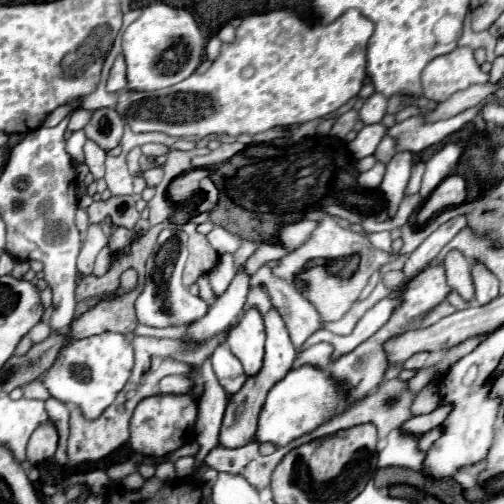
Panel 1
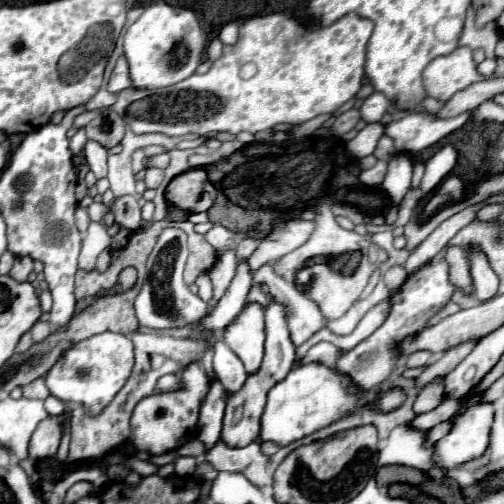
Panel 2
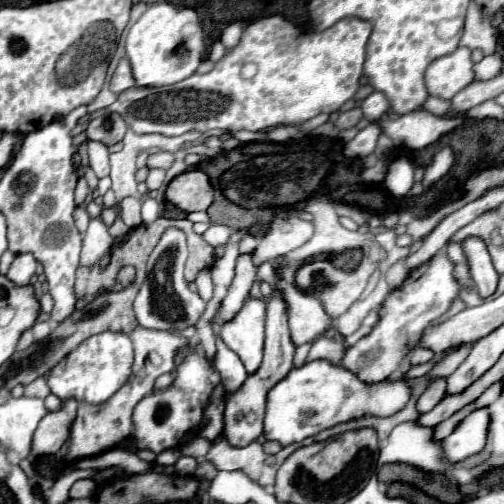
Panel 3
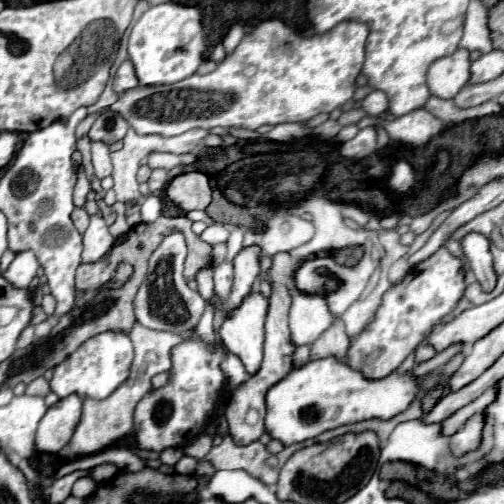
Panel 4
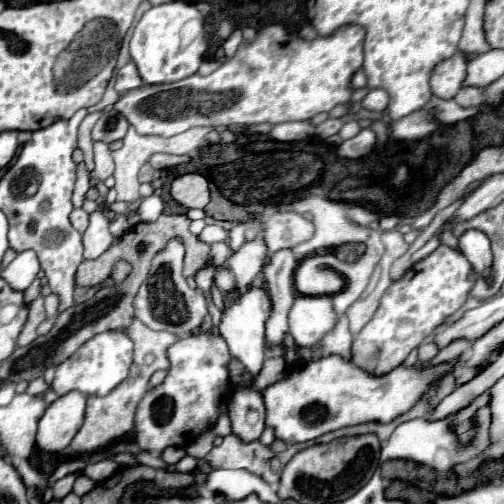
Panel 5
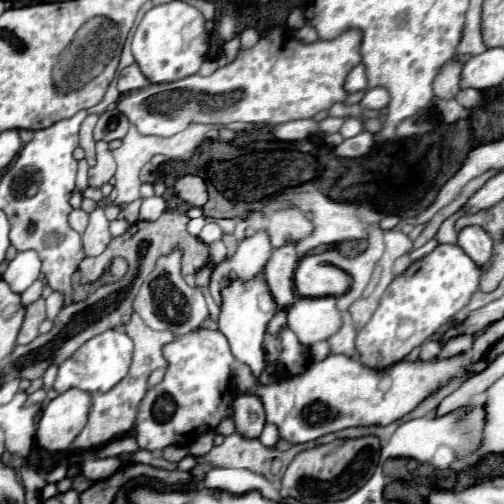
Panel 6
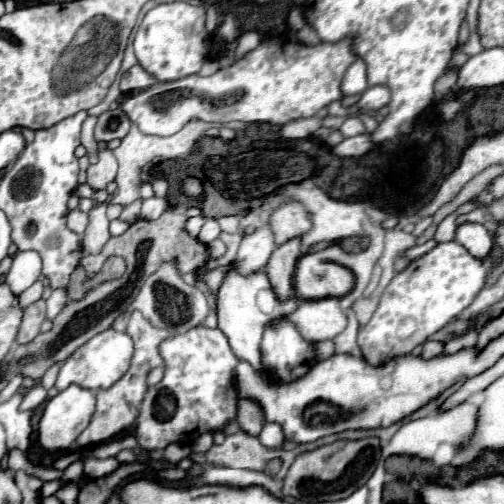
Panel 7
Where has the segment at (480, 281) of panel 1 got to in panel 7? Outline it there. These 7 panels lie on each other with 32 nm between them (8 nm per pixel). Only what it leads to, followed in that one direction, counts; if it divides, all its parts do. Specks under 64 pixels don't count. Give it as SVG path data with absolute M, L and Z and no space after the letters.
M462 224L456 230L456 242L462 244L478 260L486 260L492 252L494 240L482 224Z

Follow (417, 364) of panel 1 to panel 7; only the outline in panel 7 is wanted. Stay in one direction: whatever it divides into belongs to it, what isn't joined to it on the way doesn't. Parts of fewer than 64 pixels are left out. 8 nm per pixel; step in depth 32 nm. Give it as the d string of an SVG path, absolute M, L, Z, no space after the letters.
M428 340L428 342L422 344L422 354L420 356L424 356L424 360L430 360L430 358L438 356L442 352L442 348L444 348L444 342L432 342L432 340Z

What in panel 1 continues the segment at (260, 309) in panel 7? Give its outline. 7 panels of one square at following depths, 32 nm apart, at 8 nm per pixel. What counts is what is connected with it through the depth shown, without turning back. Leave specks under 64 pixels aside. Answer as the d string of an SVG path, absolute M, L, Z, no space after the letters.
M250 308L242 320L230 328L226 344L230 346L232 354L242 362L246 376L256 376L262 368L264 358L264 324L262 316L256 308Z

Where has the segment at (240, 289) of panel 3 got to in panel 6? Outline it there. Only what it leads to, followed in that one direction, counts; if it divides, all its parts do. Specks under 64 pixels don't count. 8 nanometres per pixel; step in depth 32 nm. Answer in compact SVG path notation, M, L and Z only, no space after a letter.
M258 232L250 238L246 238L238 246L236 254L232 258L224 260L222 264L218 264L216 268L230 268L230 272L238 280L252 280L258 274L262 274L262 268L266 266L270 254L272 254L272 246L270 246L266 232Z

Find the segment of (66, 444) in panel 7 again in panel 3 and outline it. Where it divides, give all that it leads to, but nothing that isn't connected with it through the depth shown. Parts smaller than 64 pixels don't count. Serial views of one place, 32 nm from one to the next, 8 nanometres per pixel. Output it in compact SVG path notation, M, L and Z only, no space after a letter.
M68 400L64 402L64 408L60 412L48 412L32 438L32 456L50 456L56 454L62 446L62 442L68 438L72 420L76 416L76 402Z

